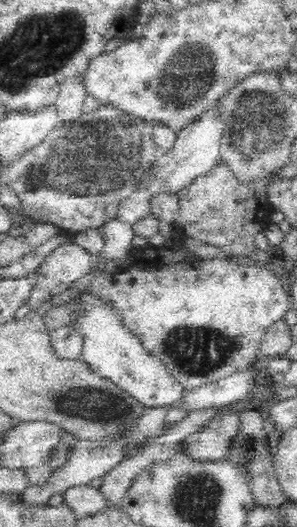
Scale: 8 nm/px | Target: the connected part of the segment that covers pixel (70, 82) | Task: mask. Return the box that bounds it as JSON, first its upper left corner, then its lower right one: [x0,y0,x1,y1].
[55,77,87,123]

